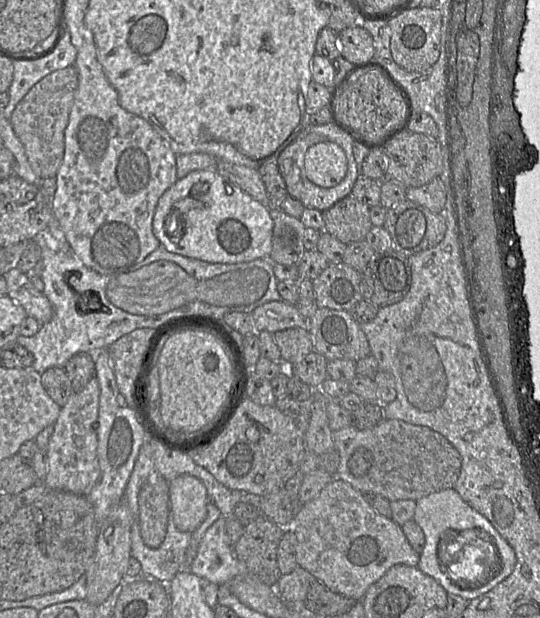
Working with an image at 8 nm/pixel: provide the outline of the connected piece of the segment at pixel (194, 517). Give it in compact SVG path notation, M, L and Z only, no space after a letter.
M182 474L169 481L169 511L176 528L193 533L207 515L208 495L196 477Z

